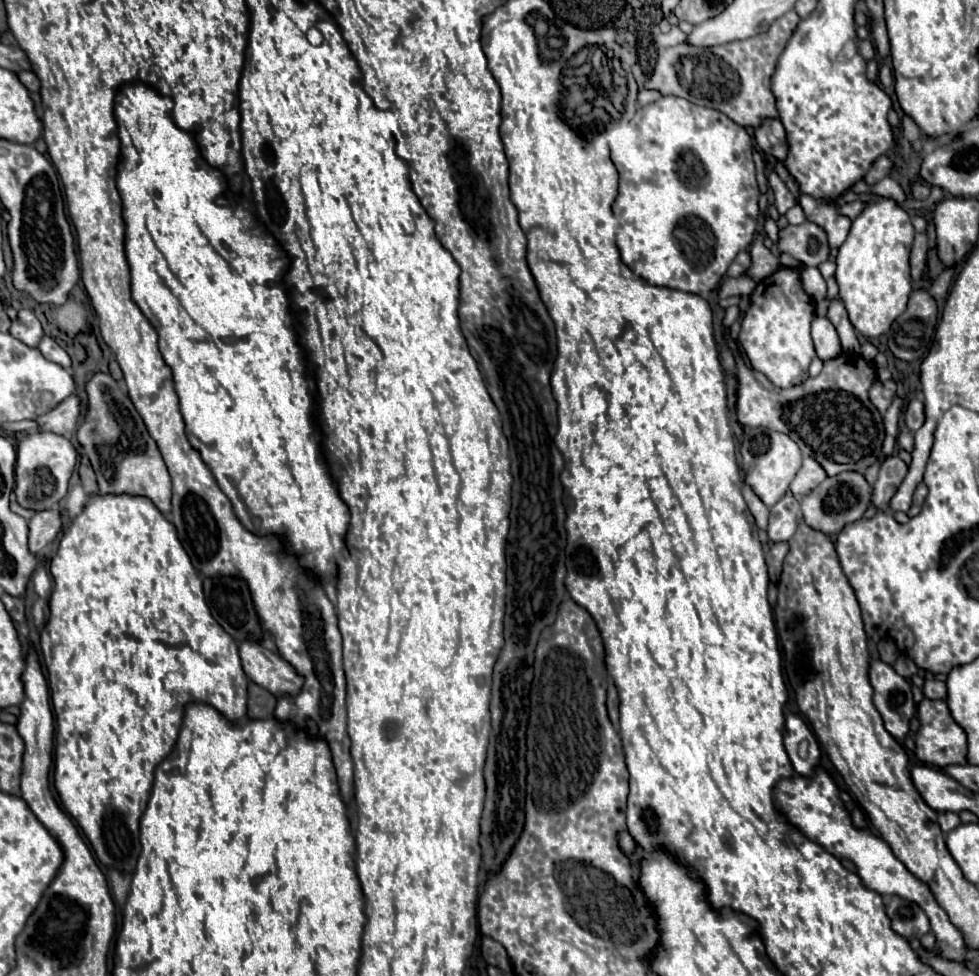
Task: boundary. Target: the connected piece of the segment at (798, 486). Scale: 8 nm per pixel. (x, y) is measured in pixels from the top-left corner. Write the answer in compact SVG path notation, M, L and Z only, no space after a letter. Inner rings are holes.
M805 457L801 469L797 471L795 479L791 481L791 493L793 495L807 495L811 489L815 489L815 485L819 485L823 479L827 477L825 469L813 459L813 457Z

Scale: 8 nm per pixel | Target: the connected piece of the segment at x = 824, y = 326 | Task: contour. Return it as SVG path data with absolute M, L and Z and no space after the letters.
M817 317L811 325L811 335L815 341L815 349L817 349L817 357L821 361L829 361L835 359L841 353L841 343L839 343L839 335L833 327L833 323L827 317Z

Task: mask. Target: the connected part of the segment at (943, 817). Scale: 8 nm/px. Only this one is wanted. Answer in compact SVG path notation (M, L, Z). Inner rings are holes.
M941 811L941 813L939 813L939 825L941 825L943 833L949 833L949 831L955 829L959 823L961 823L961 819L959 819L957 813L951 813L951 811Z

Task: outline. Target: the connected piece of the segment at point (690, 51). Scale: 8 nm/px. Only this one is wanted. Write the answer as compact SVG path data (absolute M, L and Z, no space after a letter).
M791 11L789 27L787 27L787 15L785 15L777 19L769 27L769 31L761 35L755 35L743 41L717 45L717 47L711 47L711 51L699 49L687 43L659 49L655 71L647 79L645 85L649 89L661 91L663 95L683 97L695 105L717 109L725 113L727 117L731 117L741 127L759 127L763 119L777 117L775 97L771 93L771 75L797 23L799 23L799 15Z

